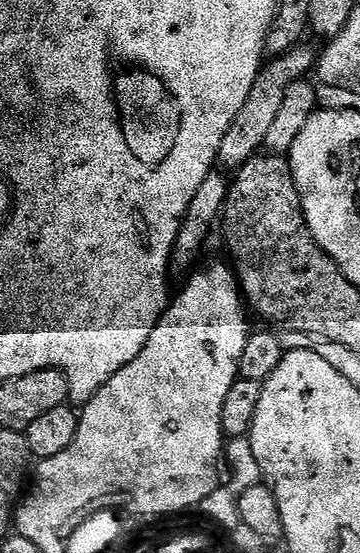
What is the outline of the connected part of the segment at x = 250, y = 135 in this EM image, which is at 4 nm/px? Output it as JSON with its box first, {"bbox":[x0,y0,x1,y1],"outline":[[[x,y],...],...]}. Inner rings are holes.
{"bbox":[218,47,317,170],"outline":[[[304,47],[291,48],[285,56],[271,59],[261,71],[260,77],[256,79],[250,90],[250,98],[246,98],[246,106],[238,110],[238,118],[234,118],[226,138],[222,138],[218,157],[221,165],[224,163],[226,167],[232,168],[231,170],[239,170],[246,162],[250,162],[250,158],[261,155],[266,142],[266,134],[270,134],[278,109],[282,107],[282,102],[286,98],[286,90],[290,90],[294,82],[305,79],[311,68],[313,71],[317,67],[317,49]]]}

